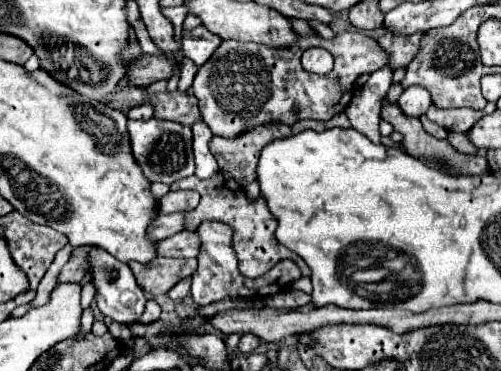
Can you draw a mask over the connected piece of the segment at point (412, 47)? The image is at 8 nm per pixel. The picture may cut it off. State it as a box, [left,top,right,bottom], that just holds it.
[378,32,424,68]

